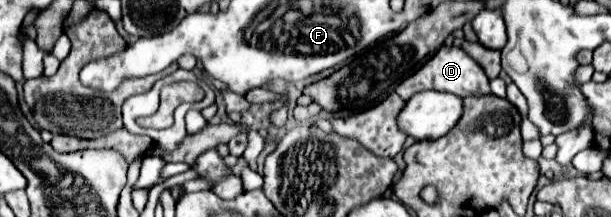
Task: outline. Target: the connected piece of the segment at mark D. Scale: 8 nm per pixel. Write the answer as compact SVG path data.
M442 46L418 72L414 72L414 76L402 80L396 88L396 92L408 100L410 96L414 96L416 92L422 92L422 90L440 90L440 92L450 92L450 94L456 94L460 98L466 98L466 96L486 96L486 94L492 94L490 86L488 86L488 78L484 74L484 70L464 54L462 48L448 48L448 46Z

